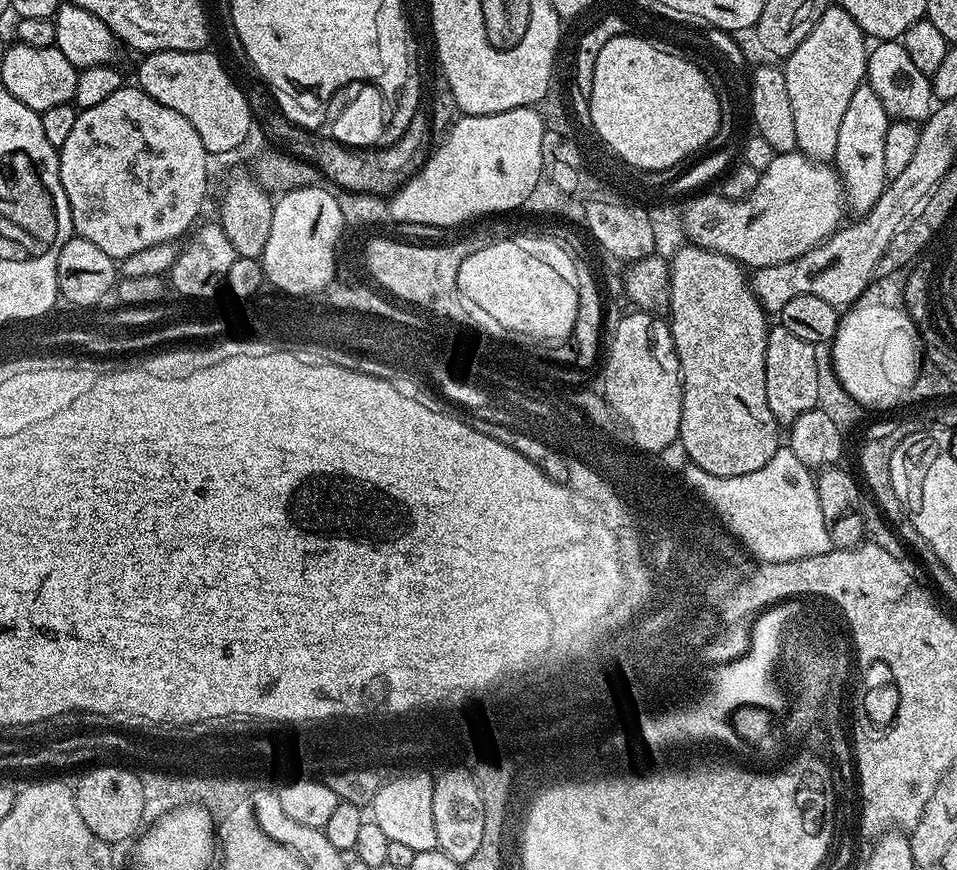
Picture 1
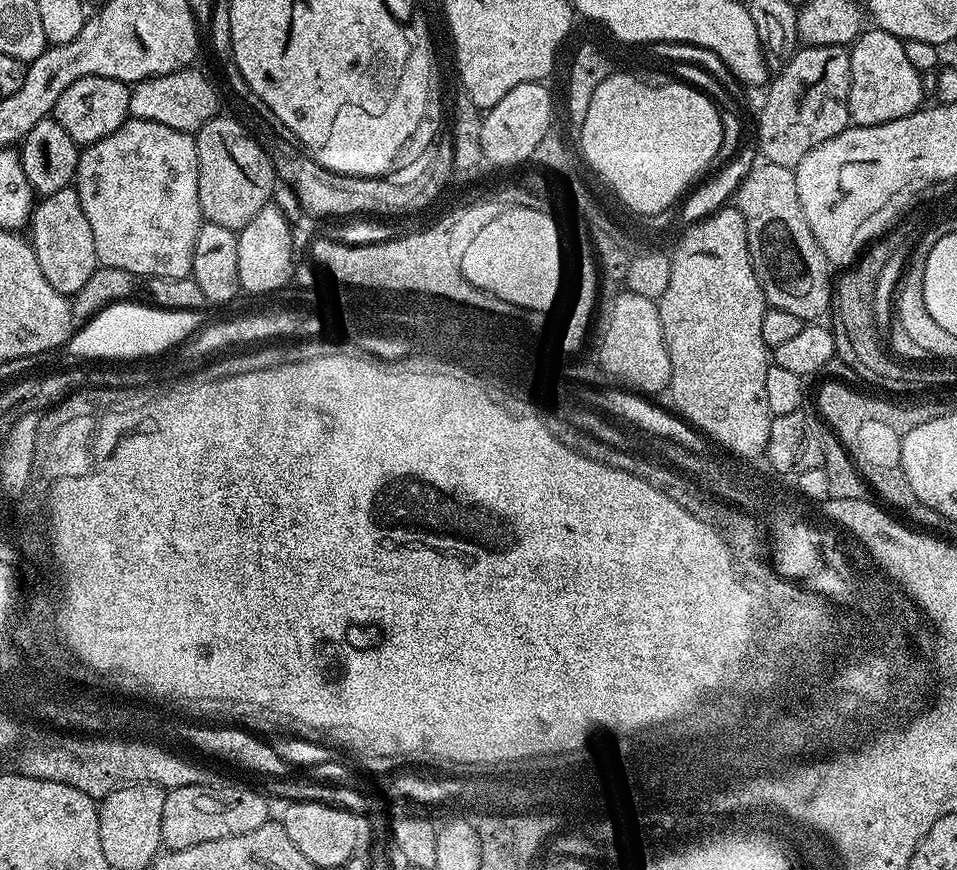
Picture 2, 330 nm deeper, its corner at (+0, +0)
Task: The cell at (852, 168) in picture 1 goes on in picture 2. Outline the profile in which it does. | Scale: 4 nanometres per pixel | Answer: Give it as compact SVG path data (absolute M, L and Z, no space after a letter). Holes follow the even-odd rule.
M872 26L861 32L860 37L851 45L849 51L850 76L852 81L849 86L849 114L851 123L857 128L869 128L886 122L894 122L898 118L906 118L910 113L921 107L920 99L925 99L921 72L914 70L910 58L906 58L904 41L898 39L894 34L886 30Z

